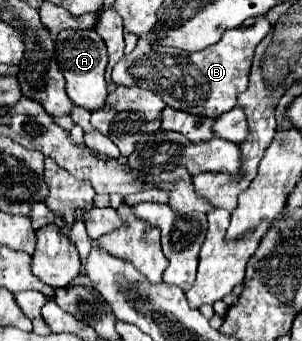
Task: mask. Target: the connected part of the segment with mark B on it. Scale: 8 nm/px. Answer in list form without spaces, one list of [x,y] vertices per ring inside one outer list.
[[[261,18],[247,30],[227,30],[221,36],[221,42],[201,52],[183,52],[177,48],[155,46],[153,32],[149,32],[147,36],[139,38],[135,50],[129,56],[123,56],[121,62],[115,64],[111,78],[117,86],[131,86],[135,82],[141,88],[155,90],[171,108],[191,112],[195,116],[215,118],[233,110],[237,94],[247,90],[253,52],[257,44],[267,36],[269,28],[269,22]]]

